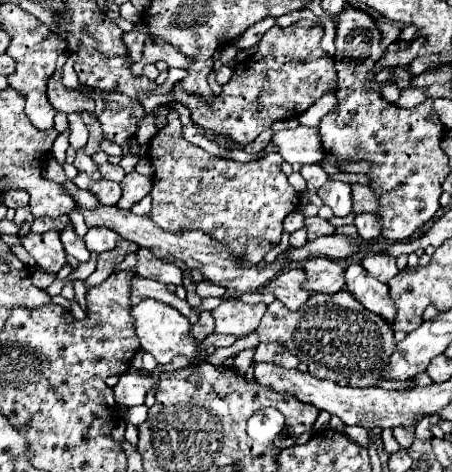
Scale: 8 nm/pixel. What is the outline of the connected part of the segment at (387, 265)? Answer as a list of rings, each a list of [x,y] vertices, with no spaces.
[[[369,254],[361,260],[361,266],[375,276],[379,282],[389,282],[395,274],[399,274],[395,266],[395,258],[389,254]]]

